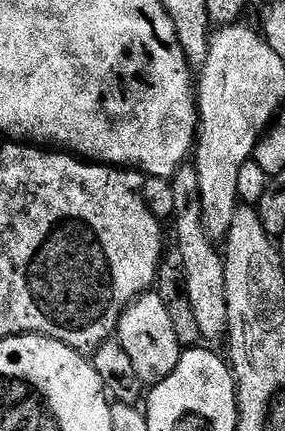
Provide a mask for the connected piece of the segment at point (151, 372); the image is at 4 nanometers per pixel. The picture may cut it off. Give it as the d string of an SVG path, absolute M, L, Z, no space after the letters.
M145 291L131 301L116 324L114 337L120 342L122 351L130 355L130 363L134 363L134 371L138 371L141 386L151 387L162 383L162 379L166 379L174 367L178 367L182 347L178 343L178 335L174 335L170 311L166 311L166 303L162 303L159 292Z

